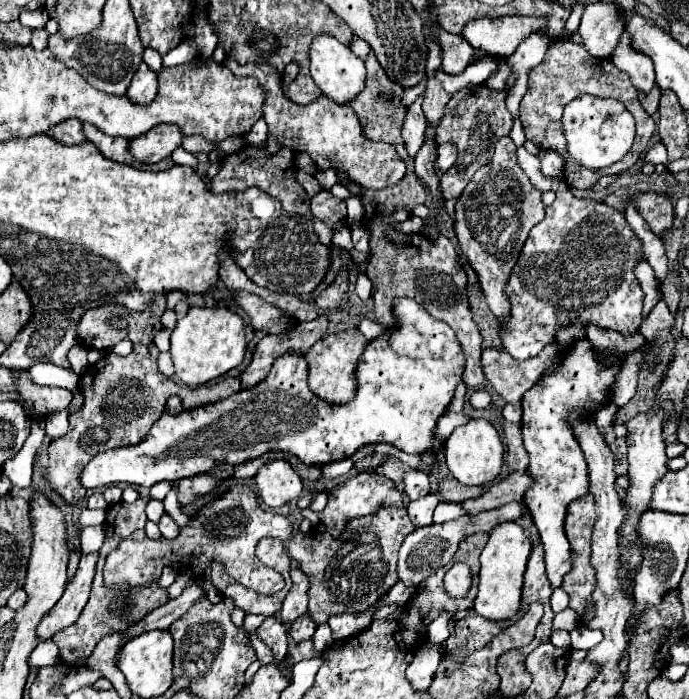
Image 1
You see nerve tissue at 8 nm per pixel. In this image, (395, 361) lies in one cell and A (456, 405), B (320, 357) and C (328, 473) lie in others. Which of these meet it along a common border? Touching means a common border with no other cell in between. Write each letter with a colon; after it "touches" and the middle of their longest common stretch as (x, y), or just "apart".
A: touches (452, 394)
B: touches (323, 399)
C: touches (335, 460)

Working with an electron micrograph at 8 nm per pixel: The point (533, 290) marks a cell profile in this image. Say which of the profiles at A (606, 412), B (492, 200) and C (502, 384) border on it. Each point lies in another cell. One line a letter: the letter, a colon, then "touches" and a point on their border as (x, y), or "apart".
A: apart
B: touches (515, 265)
C: touches (516, 358)

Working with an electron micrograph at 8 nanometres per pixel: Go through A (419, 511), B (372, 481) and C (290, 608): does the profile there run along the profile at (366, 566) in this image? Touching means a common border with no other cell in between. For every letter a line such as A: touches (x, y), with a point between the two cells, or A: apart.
A: touches (409, 517)
B: touches (359, 517)
C: touches (308, 584)

